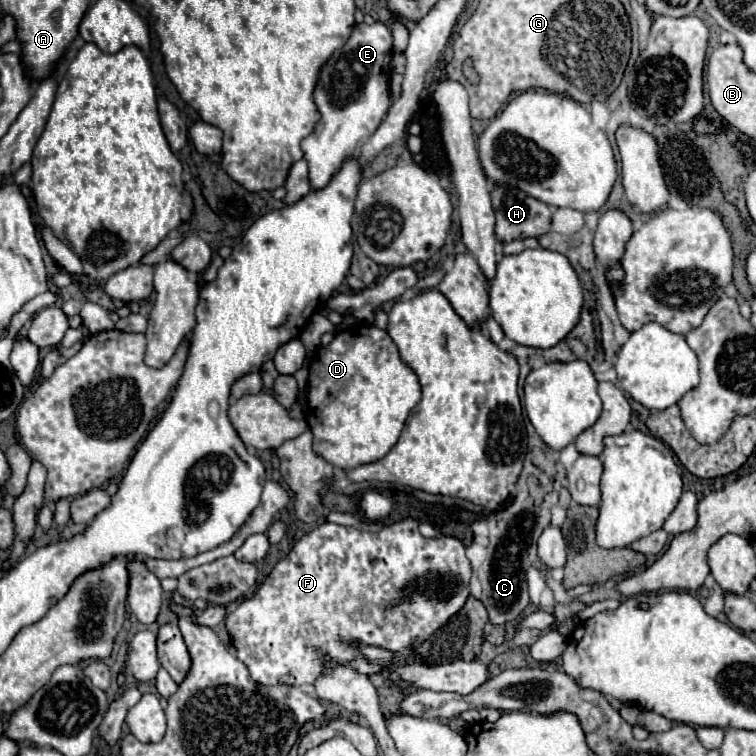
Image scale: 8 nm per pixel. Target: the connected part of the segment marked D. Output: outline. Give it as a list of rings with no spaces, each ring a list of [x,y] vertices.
[[[356,324],[334,336],[328,346],[318,348],[308,378],[308,424],[314,434],[314,450],[336,468],[356,468],[380,460],[398,442],[406,416],[420,400],[420,382],[414,370],[402,362],[398,346],[386,330],[374,324]]]

